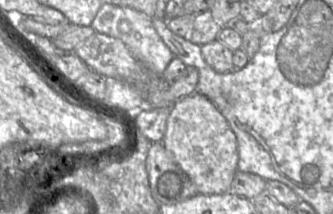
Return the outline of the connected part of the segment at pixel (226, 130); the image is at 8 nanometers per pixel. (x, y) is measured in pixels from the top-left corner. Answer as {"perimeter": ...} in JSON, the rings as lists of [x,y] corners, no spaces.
{"perimeter":[[[194,92],[173,103],[169,108],[162,143],[192,180],[197,193],[212,195],[230,192],[238,170],[237,139],[228,121],[208,98]]]}

